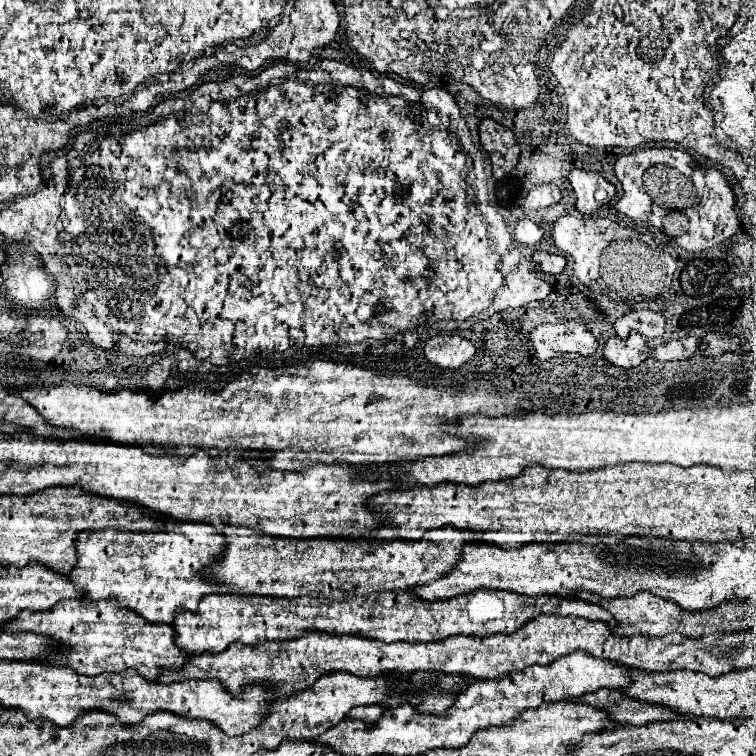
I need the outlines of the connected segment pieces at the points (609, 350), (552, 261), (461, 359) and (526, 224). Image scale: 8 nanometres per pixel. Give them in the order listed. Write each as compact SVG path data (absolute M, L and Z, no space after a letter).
M635 332L625 340L615 336L603 348L603 356L611 364L619 364L619 368L637 368L641 362L649 358L649 354L651 354L651 348L647 340Z
M537 250L533 254L533 262L541 272L547 272L547 274L561 274L565 264L567 264L565 256L555 256L555 254L541 252L541 250Z
M457 334L435 336L425 344L423 354L425 354L427 362L437 368L457 370L459 366L463 366L465 362L471 360L471 356L475 354L475 346Z
M521 220L515 228L515 238L525 246L537 246L543 240L543 230L531 220Z

